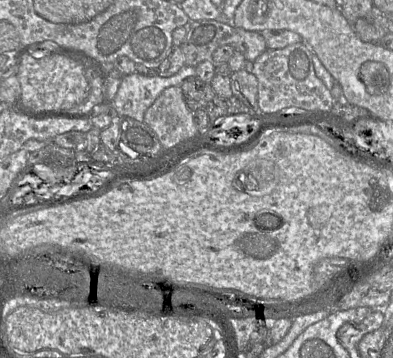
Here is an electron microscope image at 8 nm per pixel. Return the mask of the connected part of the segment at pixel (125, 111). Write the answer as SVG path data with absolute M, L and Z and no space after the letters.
M186 64L170 77L145 76L138 72L123 76L112 104L119 116L142 122L147 109L166 88L180 86L189 77L196 77L196 69Z

